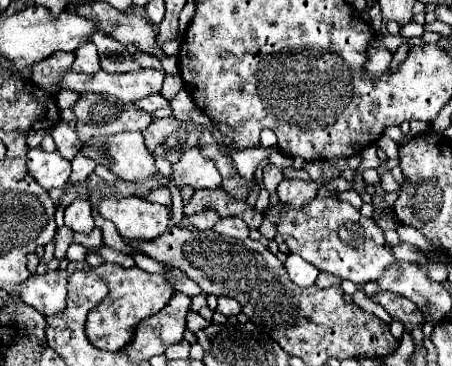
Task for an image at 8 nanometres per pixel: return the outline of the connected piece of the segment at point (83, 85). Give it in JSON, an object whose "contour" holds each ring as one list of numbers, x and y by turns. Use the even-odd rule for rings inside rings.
{"contour":[[102,69,94,75,68,71,62,77,62,89,72,89,78,93,106,93,124,103,132,103,152,93,160,93,164,77,166,73,160,69,136,69,120,75,110,75]]}

